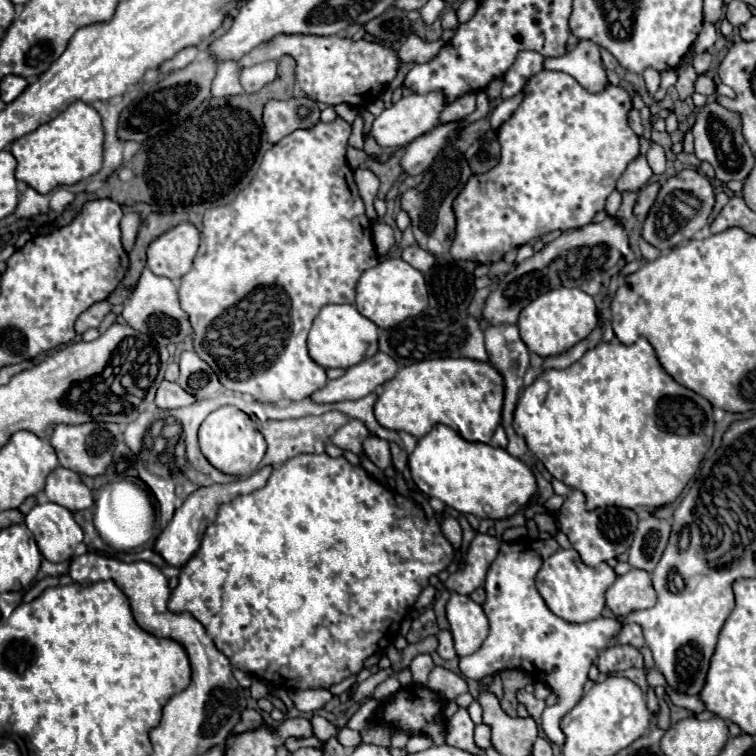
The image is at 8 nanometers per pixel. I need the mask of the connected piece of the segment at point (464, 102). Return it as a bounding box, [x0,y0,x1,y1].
[440,93,478,123]

